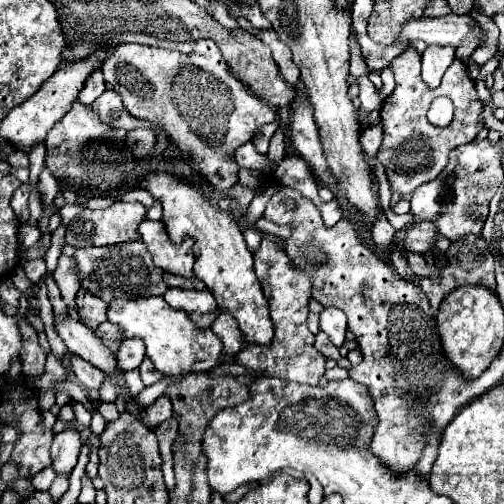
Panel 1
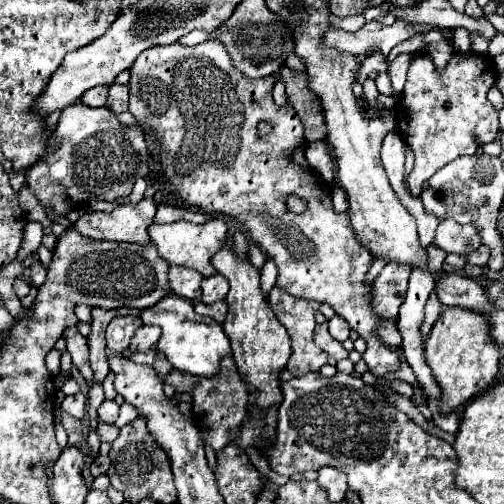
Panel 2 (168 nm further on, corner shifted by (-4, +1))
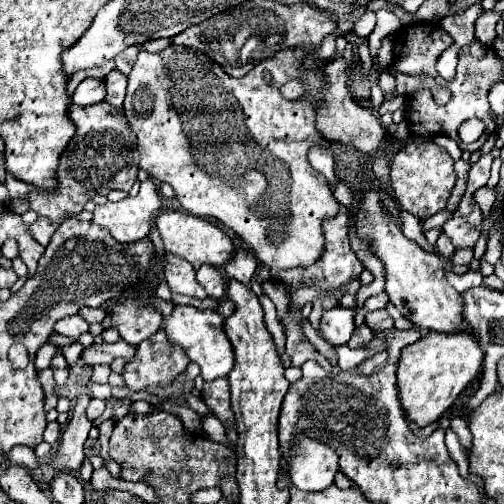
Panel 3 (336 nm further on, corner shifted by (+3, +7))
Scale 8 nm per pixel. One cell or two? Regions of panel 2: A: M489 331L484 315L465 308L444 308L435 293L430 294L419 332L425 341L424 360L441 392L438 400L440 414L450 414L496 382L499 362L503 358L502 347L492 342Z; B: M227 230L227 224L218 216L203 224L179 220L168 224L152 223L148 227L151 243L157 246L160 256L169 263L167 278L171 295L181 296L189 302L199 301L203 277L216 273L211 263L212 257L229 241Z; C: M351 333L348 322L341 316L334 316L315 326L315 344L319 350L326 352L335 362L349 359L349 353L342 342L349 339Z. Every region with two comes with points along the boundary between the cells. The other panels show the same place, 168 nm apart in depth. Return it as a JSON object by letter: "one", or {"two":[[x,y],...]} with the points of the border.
{"A":{"two":[[444,308],[435,320],[425,341]]},"B":{"two":[[169,265],[186,265],[196,269],[203,276]]},"C":{"two":[[327,321],[328,332],[341,343]]}}

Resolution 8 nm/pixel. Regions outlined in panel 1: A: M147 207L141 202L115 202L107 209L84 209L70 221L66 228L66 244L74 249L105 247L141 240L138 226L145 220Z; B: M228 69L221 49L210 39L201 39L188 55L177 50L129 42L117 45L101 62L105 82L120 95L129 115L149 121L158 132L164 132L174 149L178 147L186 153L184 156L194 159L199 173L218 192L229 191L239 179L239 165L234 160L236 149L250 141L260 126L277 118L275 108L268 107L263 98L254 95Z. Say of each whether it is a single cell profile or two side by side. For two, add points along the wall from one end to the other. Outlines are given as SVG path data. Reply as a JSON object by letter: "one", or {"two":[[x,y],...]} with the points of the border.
{"A":"one","B":"one"}

